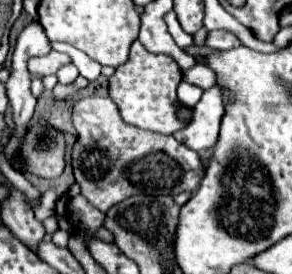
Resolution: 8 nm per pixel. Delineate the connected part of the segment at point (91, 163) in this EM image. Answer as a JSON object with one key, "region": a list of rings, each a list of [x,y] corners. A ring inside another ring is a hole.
{"region":[[[88,97],[80,99],[74,107],[74,127],[78,129],[78,141],[72,151],[72,167],[74,177],[82,187],[82,195],[100,211],[108,211],[112,205],[132,197],[132,195],[178,195],[180,191],[192,191],[200,185],[202,165],[196,151],[178,143],[172,135],[160,135],[152,131],[142,131],[122,121],[118,107],[110,97]],[[164,159],[172,159],[176,167],[166,163]]]}

